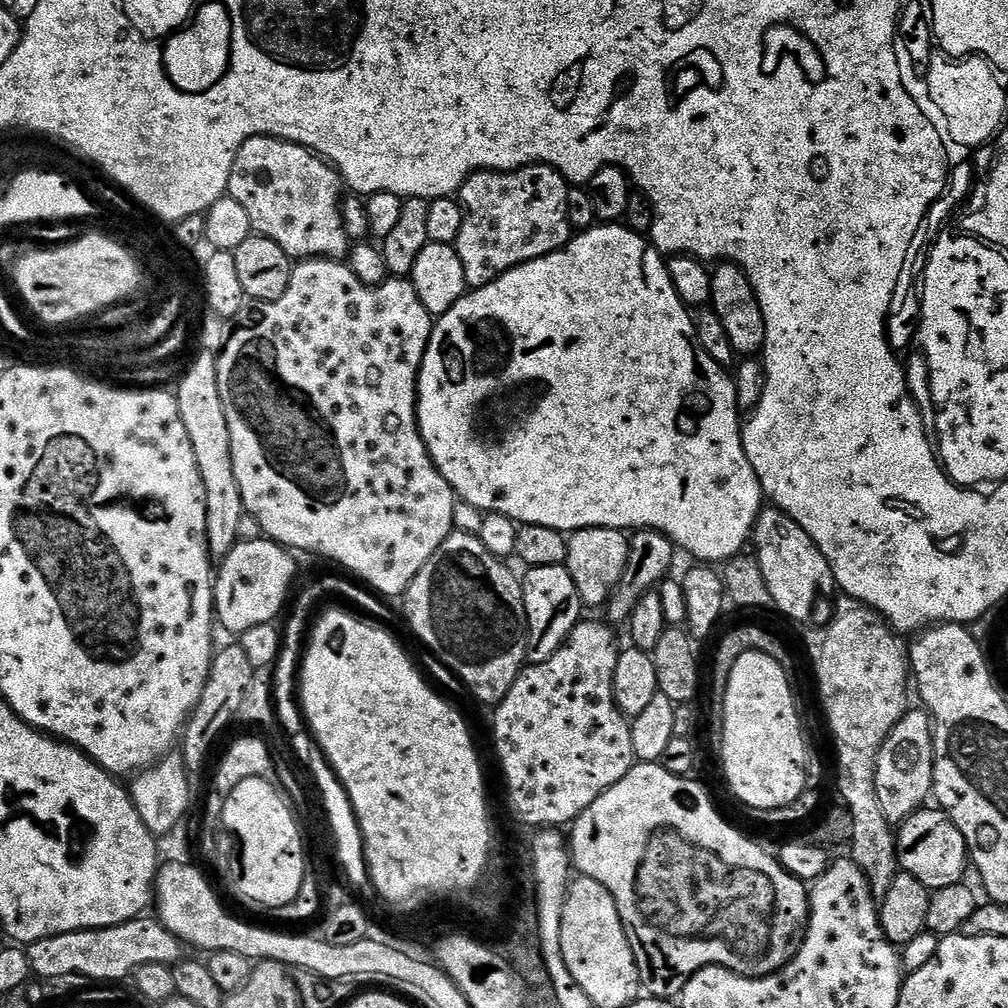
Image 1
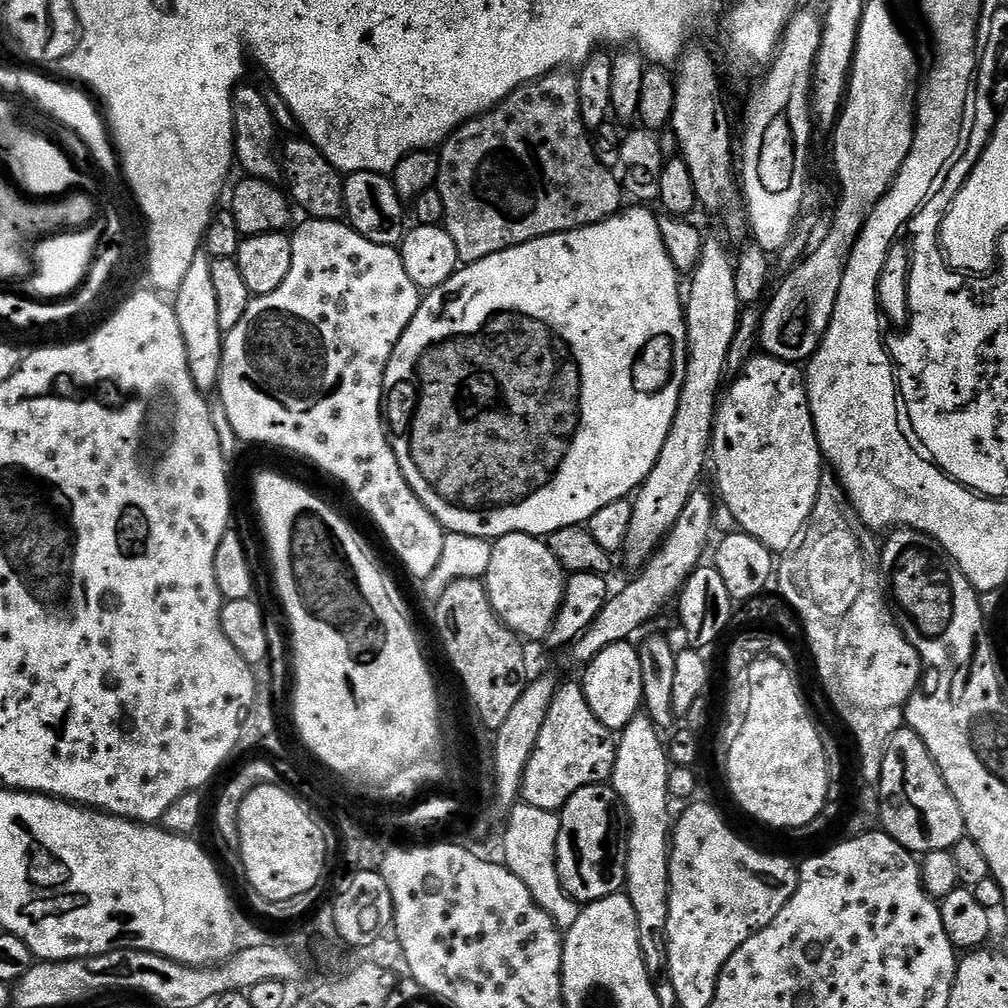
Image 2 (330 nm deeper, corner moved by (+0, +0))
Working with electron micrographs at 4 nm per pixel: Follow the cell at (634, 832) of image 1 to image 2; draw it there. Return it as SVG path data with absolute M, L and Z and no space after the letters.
M607 783L582 786L558 813L557 876L564 891L581 905L615 896L624 887L626 836L622 831L622 805Z

